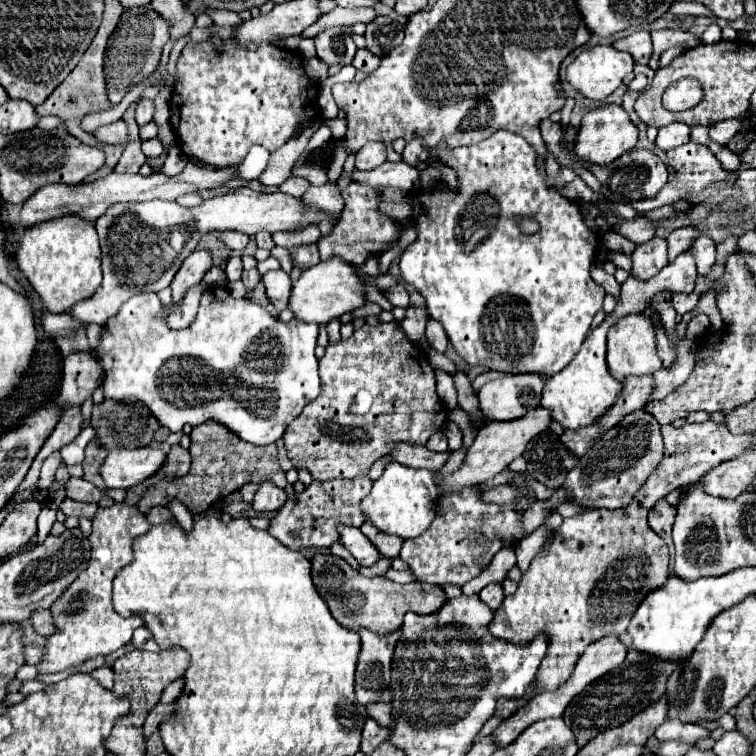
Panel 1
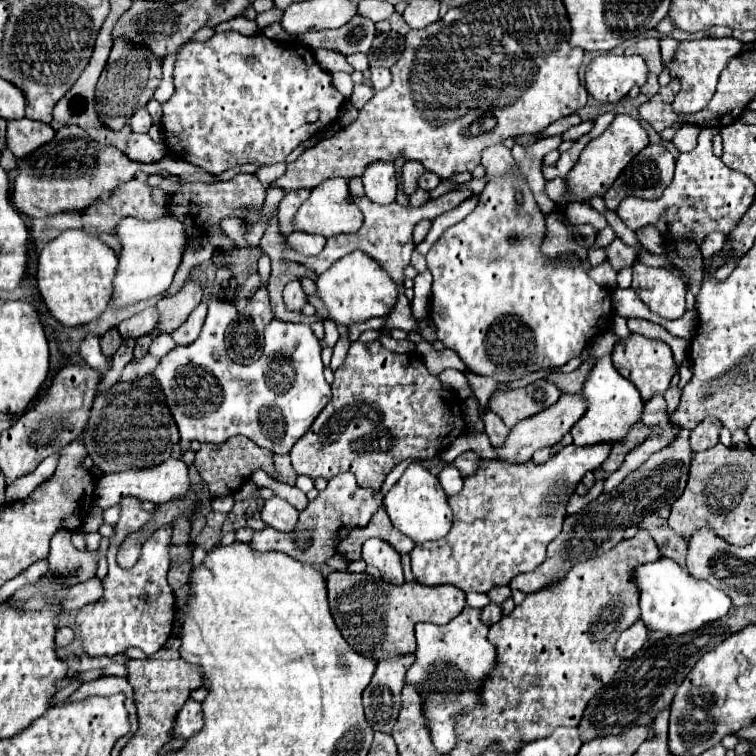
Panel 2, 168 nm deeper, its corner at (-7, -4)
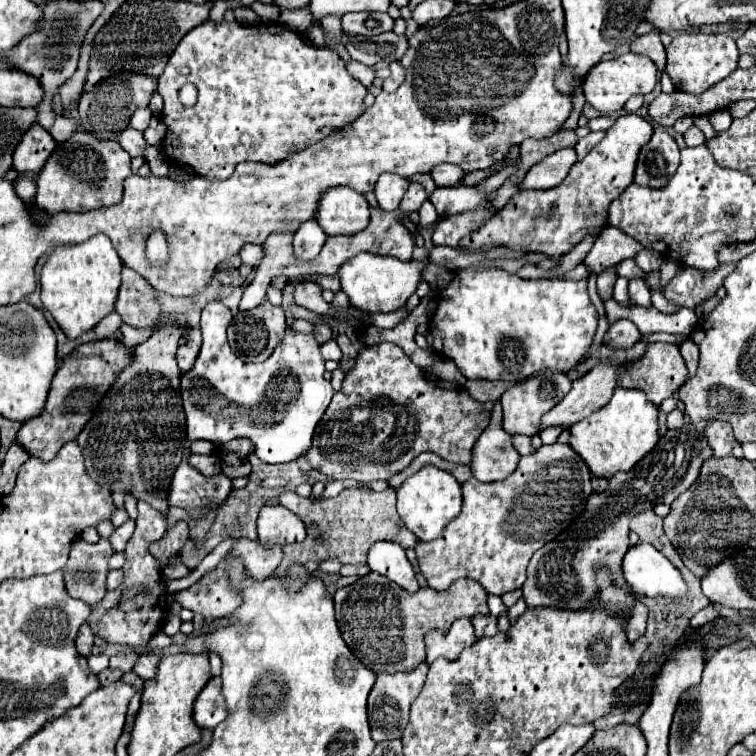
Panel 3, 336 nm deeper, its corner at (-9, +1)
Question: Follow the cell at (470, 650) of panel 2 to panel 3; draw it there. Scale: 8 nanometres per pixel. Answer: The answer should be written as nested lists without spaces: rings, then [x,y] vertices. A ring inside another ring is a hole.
[[[458,618],[446,632],[444,630],[430,630],[424,638],[426,642],[426,664],[432,664],[436,658],[458,660],[464,648],[474,646],[478,638],[474,636],[472,618]]]

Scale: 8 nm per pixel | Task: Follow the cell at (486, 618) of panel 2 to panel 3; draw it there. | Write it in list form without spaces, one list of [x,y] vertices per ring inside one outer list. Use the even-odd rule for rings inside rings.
[[[490,614],[490,616],[474,616],[472,624],[474,624],[474,630],[476,630],[478,638],[494,636],[498,632],[498,626],[496,626],[498,618],[494,614]]]

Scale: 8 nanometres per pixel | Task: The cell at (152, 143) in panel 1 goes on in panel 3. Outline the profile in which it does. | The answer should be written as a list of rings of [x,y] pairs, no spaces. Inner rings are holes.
[[[126,128],[120,132],[120,138],[118,138],[120,146],[130,154],[130,156],[144,156],[144,150],[148,146],[148,142],[144,140],[144,134],[134,130],[134,128]]]

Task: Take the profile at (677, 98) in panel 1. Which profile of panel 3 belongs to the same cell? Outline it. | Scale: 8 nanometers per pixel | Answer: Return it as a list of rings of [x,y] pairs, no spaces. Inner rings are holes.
[[[680,34],[672,40],[672,44],[666,48],[668,62],[666,72],[670,74],[676,90],[688,92],[688,94],[700,94],[706,92],[710,86],[724,80],[732,70],[736,70],[738,62],[734,62],[734,40],[726,34]]]

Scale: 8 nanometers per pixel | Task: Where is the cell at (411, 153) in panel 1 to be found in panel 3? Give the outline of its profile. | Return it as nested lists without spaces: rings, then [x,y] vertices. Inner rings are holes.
[[[410,182],[406,194],[404,194],[402,202],[400,202],[400,208],[402,208],[406,214],[412,212],[412,210],[420,210],[420,206],[422,206],[422,202],[424,202],[426,198],[428,198],[428,194],[426,194],[424,186],[418,184],[418,182]]]

